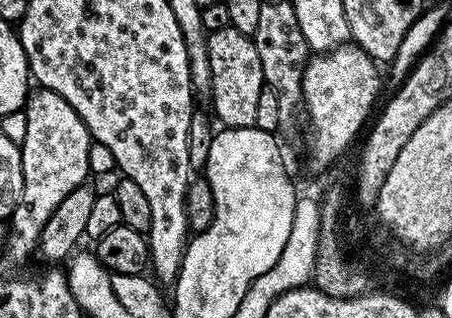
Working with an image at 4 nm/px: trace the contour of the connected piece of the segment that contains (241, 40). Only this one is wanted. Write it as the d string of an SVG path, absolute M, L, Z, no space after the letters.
M222 29L207 34L209 47L209 67L213 70L213 87L209 103L215 107L214 116L223 120L229 129L240 129L255 124L257 102L261 100L261 91L265 87L261 59L252 34L236 29Z

